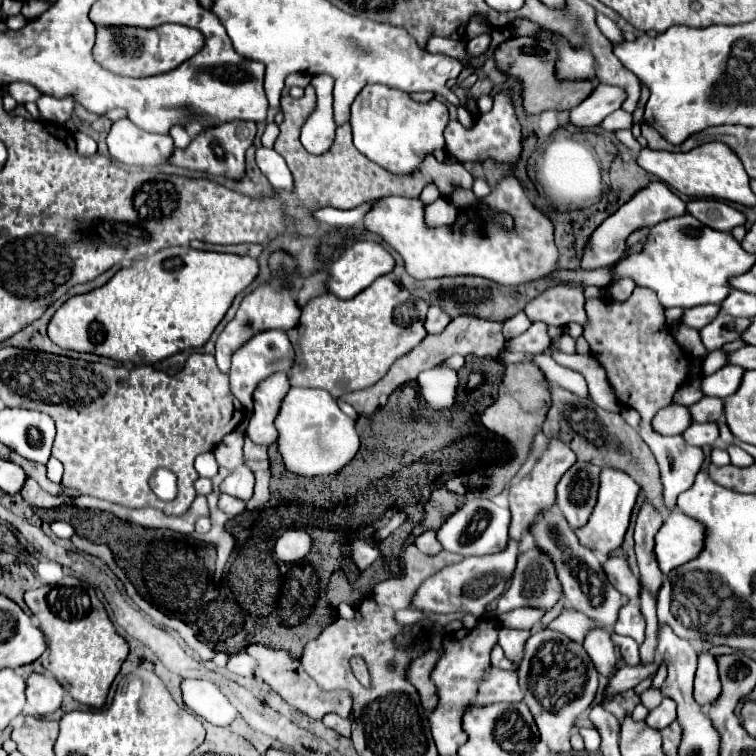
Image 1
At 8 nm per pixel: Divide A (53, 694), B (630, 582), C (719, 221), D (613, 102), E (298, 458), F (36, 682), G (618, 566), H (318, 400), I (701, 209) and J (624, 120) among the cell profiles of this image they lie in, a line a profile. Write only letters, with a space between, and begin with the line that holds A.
A F
B G
C I
D
E H
J

